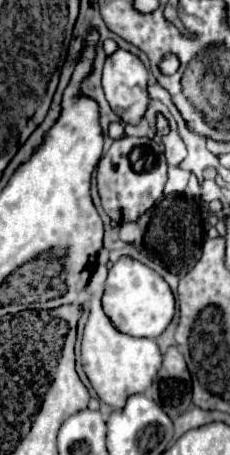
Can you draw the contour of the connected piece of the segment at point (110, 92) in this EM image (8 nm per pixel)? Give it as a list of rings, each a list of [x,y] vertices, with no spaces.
[[[119,49],[113,55],[109,55],[105,61],[105,67],[103,67],[103,89],[105,89],[105,97],[111,105],[111,109],[125,123],[137,125],[141,121],[141,117],[147,111],[149,95],[147,95],[147,69],[137,55],[129,53],[125,49]]]

